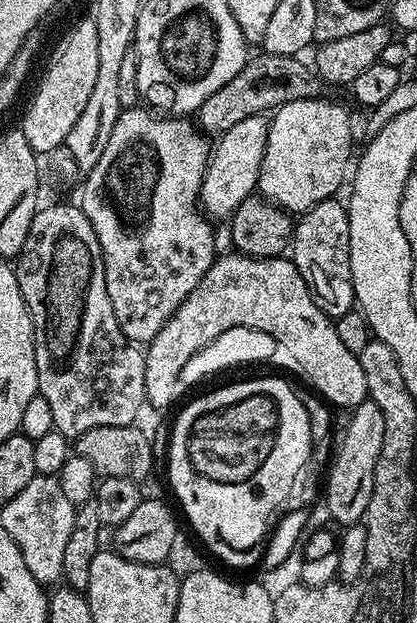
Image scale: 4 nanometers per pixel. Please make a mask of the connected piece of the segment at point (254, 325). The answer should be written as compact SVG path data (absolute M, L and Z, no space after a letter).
M234 250L228 251L228 256L220 255L209 266L205 278L197 282L193 294L177 306L177 310L161 326L157 338L153 338L145 348L145 394L146 403L155 408L167 408L175 400L175 391L180 391L178 375L193 355L197 354L219 334L233 327L249 327L253 330L263 330L272 335L278 347L283 352L287 351L289 359L295 363L295 368L308 380L310 387L328 405L340 404L346 410L354 410L362 400L368 399L367 383L365 382L365 370L361 370L361 362L358 356L354 356L337 338L332 317L327 316L317 306L317 302L311 296L309 286L305 278L297 270L295 261L283 256L270 256L269 258L253 258Z

